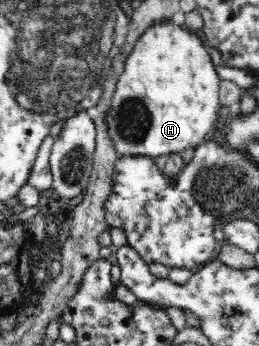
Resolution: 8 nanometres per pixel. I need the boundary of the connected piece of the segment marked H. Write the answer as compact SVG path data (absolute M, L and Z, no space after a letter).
M161 20L161 22L153 22L151 26L145 28L145 32L139 36L139 40L135 42L129 56L124 62L124 69L116 84L115 92L112 96L111 106L106 114L108 124L108 133L113 139L117 154L131 154L131 156L147 156L155 160L160 154L181 153L190 147L197 147L205 142L212 130L214 129L215 119L221 106L219 105L219 75L215 71L215 65L211 61L211 56L207 53L207 45L197 36L193 29L186 28L185 25L177 25L171 20Z

